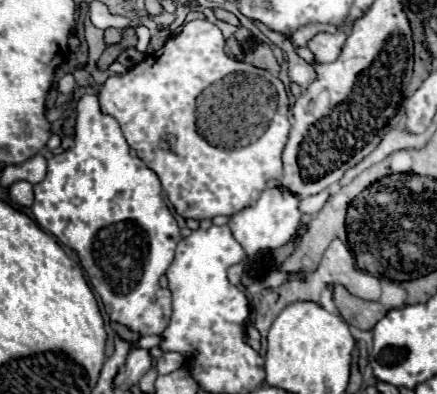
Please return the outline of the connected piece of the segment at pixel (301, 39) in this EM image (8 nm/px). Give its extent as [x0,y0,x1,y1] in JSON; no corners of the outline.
[290,25,336,49]

